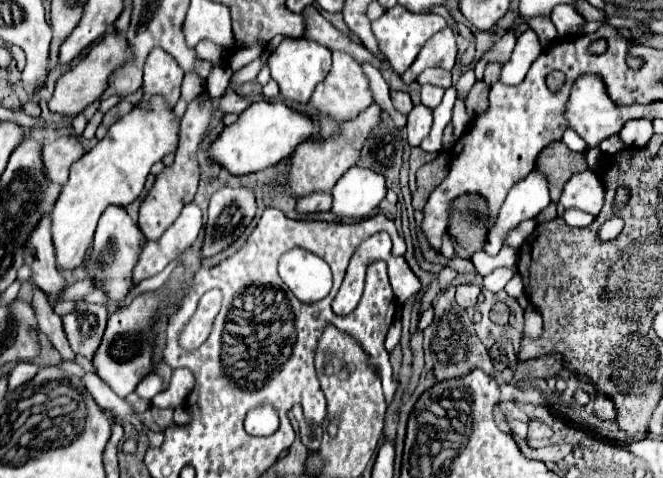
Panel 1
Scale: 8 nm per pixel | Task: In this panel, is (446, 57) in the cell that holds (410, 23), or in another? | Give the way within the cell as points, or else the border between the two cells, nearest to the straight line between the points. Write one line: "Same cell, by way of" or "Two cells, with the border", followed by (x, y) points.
Two cells, with the border (399, 76), (407, 71), (417, 60), (424, 44), (429, 39), (432, 39), (436, 32), (443, 30), (447, 25)

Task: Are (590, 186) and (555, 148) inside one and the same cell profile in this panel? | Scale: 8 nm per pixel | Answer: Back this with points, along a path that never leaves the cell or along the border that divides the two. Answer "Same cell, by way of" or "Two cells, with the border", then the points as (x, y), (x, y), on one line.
Two cells, with the border (557, 203), (559, 197), (561, 196), (561, 193), (563, 192), (563, 187), (569, 181), (569, 179), (576, 174), (588, 171), (590, 169)

